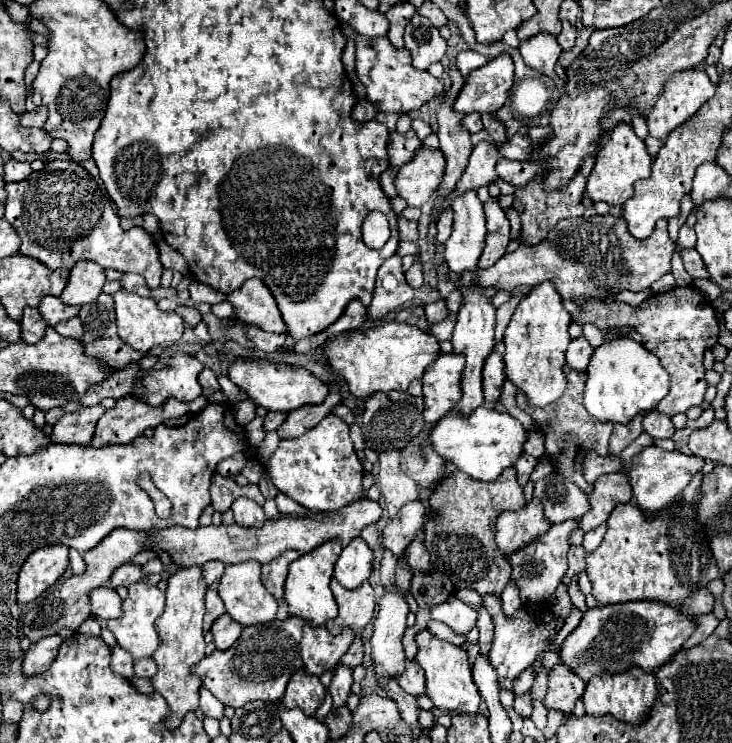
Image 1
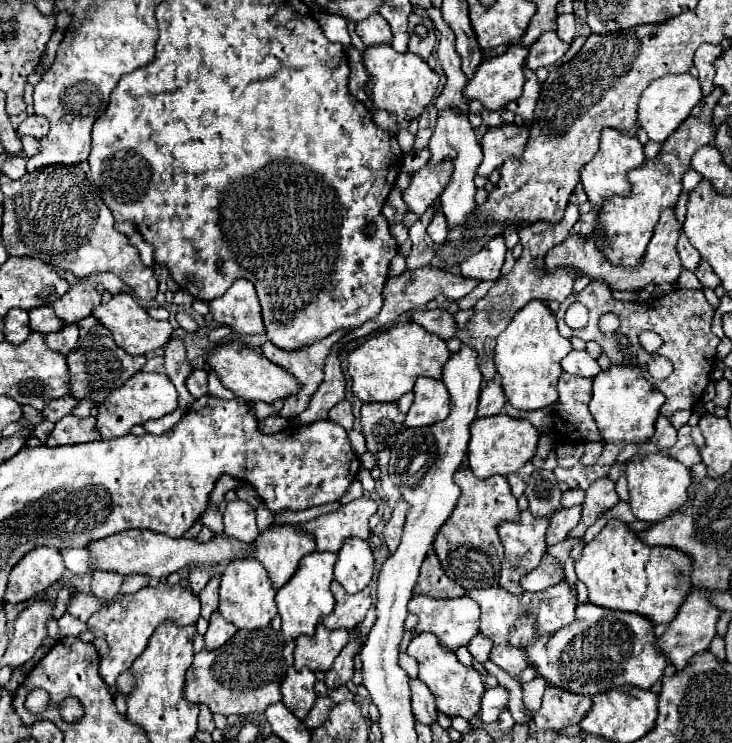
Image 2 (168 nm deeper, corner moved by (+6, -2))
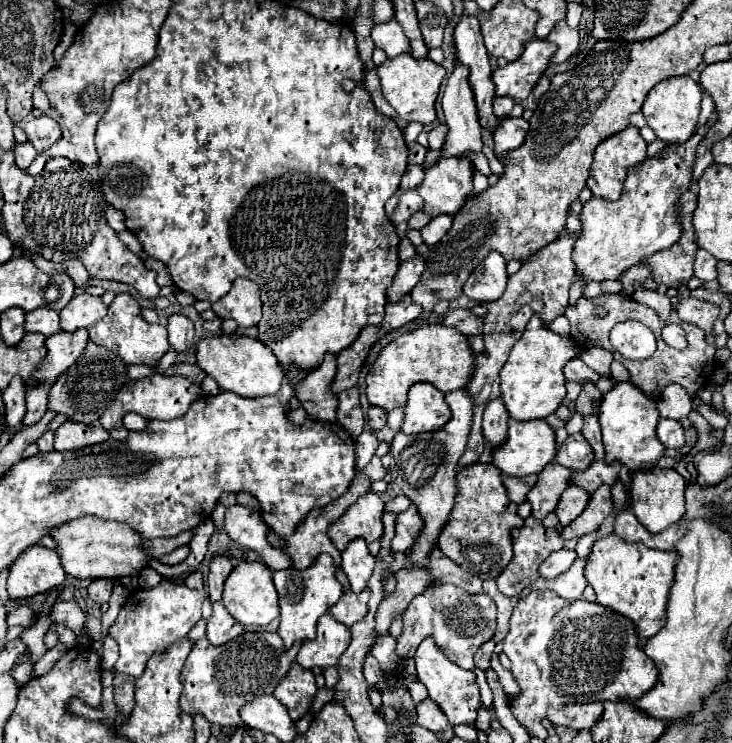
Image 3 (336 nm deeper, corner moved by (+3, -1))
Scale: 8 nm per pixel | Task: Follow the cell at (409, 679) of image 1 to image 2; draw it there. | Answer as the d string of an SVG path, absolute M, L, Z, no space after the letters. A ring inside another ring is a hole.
M413 679L411 683L411 703L413 703L413 713L417 717L417 721L421 721L423 725L433 725L437 721L437 707L433 701L433 695L429 693L427 685L419 679Z

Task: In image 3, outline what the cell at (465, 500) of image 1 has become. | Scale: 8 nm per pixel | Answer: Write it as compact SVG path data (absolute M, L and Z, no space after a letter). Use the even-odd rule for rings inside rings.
M482 462L470 464L458 472L456 480L460 494L456 496L456 506L450 514L450 520L438 536L438 548L460 568L472 568L474 576L480 576L482 580L494 580L512 560L510 528L522 526L524 520L516 512L518 506L508 500L506 488L502 484L502 472L496 466Z

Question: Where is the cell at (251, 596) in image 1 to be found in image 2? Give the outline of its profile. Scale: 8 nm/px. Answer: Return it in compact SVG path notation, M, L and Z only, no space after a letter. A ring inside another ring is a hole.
M235 559L231 561L223 575L221 575L221 587L219 587L219 613L231 621L239 629L261 629L267 627L269 621L277 615L275 605L275 589L271 585L267 569L255 559Z

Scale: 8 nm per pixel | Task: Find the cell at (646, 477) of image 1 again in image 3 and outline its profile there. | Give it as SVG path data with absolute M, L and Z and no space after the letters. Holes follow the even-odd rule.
M650 468L650 470L636 470L632 474L632 512L648 528L648 532L662 532L674 522L680 522L686 514L684 506L684 490L686 480L676 470L662 470L662 468Z

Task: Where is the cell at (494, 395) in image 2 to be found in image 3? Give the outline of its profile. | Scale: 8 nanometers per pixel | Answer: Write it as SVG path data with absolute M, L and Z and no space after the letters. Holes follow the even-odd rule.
M500 398L490 400L484 408L484 420L482 420L482 430L484 430L484 438L488 444L496 446L504 440L506 436L506 422L508 422L508 410L504 408L504 402Z

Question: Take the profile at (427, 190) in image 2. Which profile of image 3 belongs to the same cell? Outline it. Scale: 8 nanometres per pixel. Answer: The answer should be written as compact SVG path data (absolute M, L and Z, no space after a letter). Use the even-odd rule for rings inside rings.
M444 158L430 170L418 186L424 198L424 212L430 216L456 214L472 192L472 164L466 158Z

